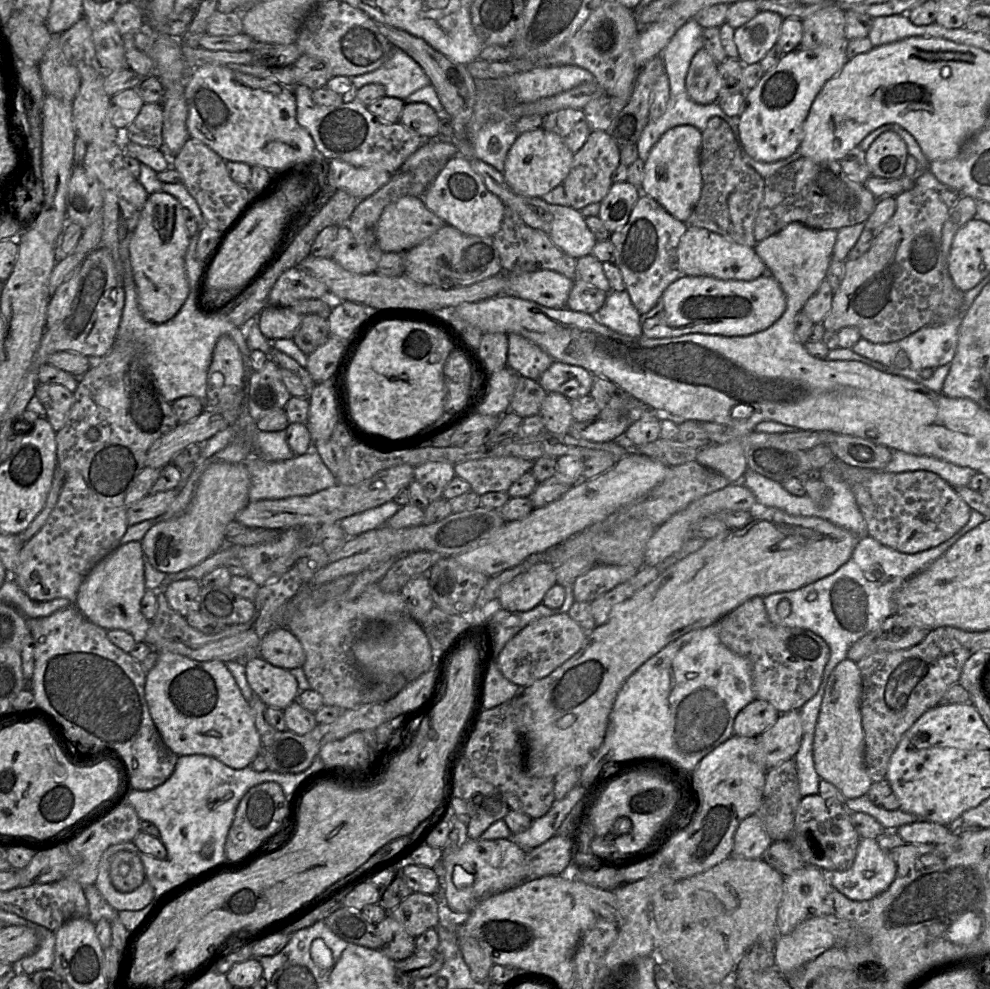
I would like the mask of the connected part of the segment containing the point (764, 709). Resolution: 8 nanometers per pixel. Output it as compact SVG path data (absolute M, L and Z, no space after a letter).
M755 698L736 715L733 726L734 734L757 737L776 722L779 714L769 702Z

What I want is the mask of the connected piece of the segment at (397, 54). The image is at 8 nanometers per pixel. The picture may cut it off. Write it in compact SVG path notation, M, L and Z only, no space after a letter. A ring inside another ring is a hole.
M398 48L394 49L391 57L378 69L350 79L354 90L366 84L377 83L385 87L386 96L401 100L431 84L423 69Z

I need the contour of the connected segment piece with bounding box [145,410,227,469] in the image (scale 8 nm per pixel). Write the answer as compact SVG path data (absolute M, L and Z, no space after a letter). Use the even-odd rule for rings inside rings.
M203 410L195 419L182 424L157 439L147 452L145 467L161 469L174 455L192 443L204 443L218 431L227 427L227 421L219 412Z

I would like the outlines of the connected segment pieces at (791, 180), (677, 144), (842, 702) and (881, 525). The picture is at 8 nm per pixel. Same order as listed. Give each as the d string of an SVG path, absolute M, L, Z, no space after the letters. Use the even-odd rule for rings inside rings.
M800 157L765 178L764 197L754 223L754 237L759 243L793 222L812 229L836 231L865 223L874 211L877 200L864 184L852 181L844 173L839 161Z
M690 125L674 127L661 136L644 162L641 193L656 200L669 214L683 223L690 217L701 196L701 143L702 132L697 128Z
M845 658L836 665L828 678L814 733L813 760L815 770L821 779L838 788L847 800L867 795L872 785L864 763L865 736L861 717L861 695L860 670L854 661Z
M834 459L826 468L846 481L861 511L867 535L902 553L913 554L940 545L968 522L971 508L939 475L925 471L886 472L851 466Z

